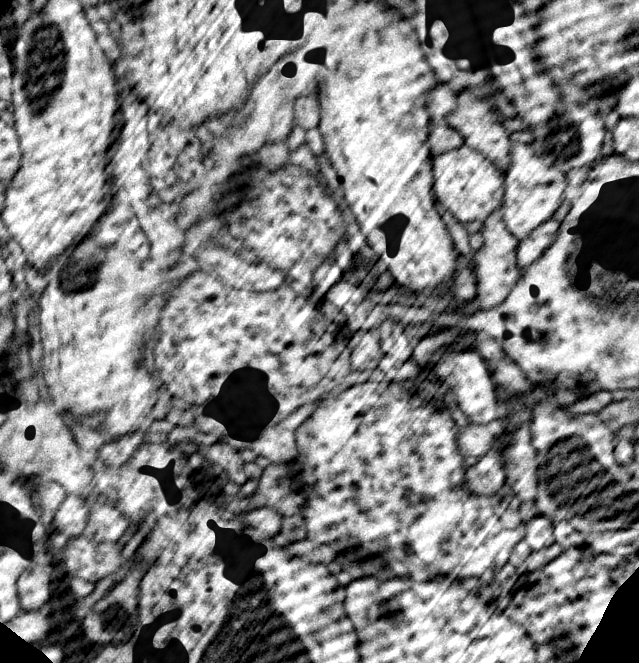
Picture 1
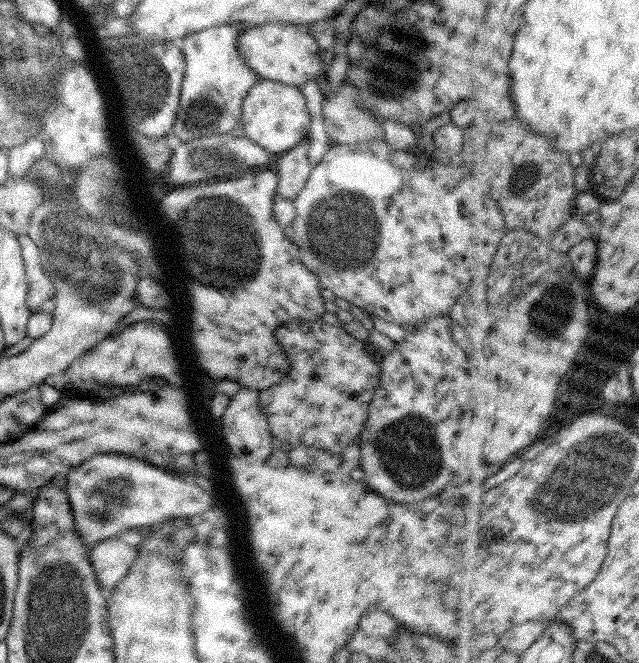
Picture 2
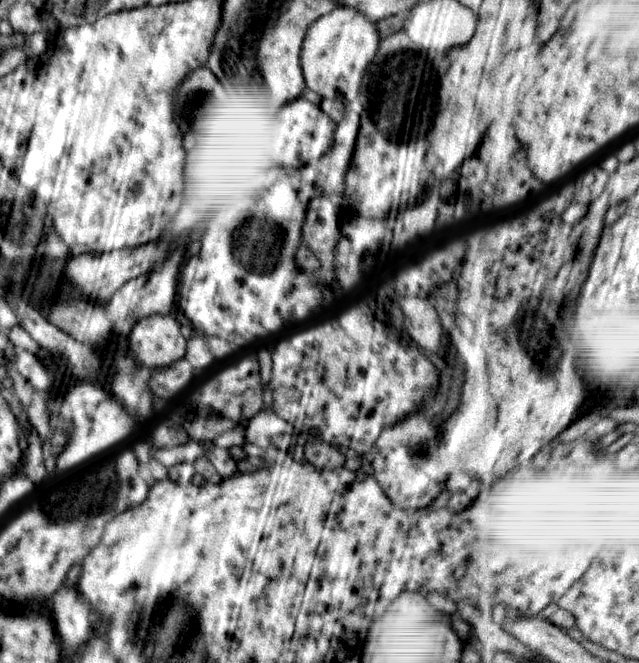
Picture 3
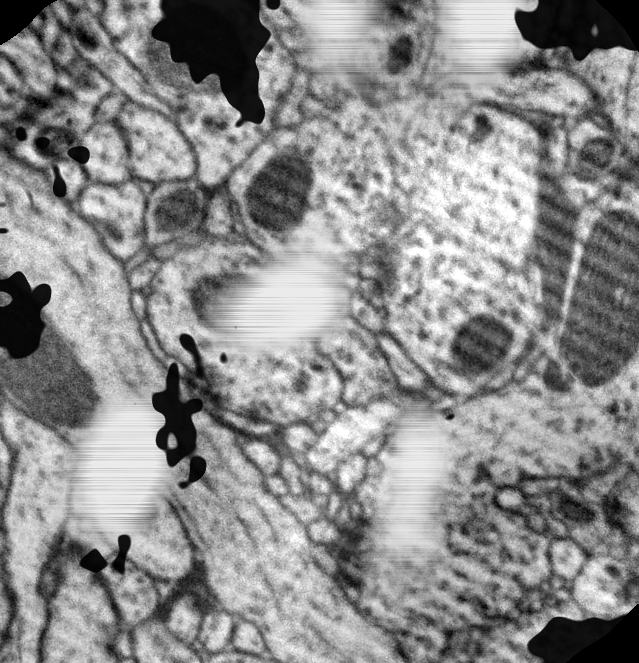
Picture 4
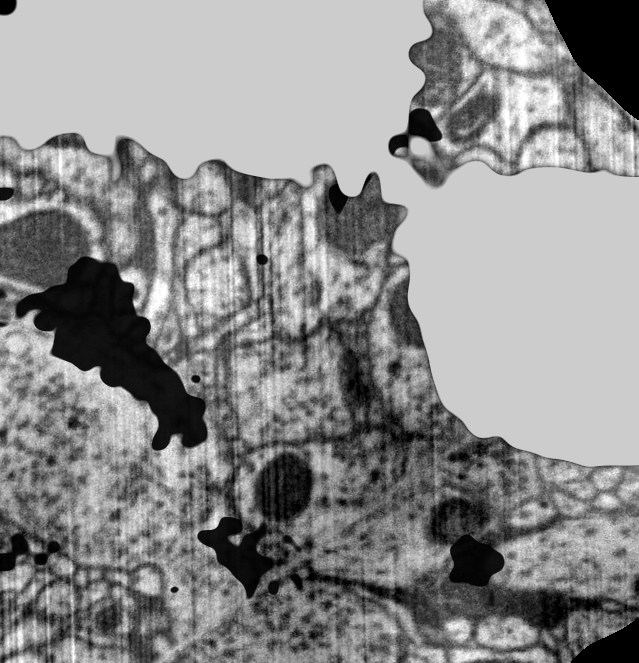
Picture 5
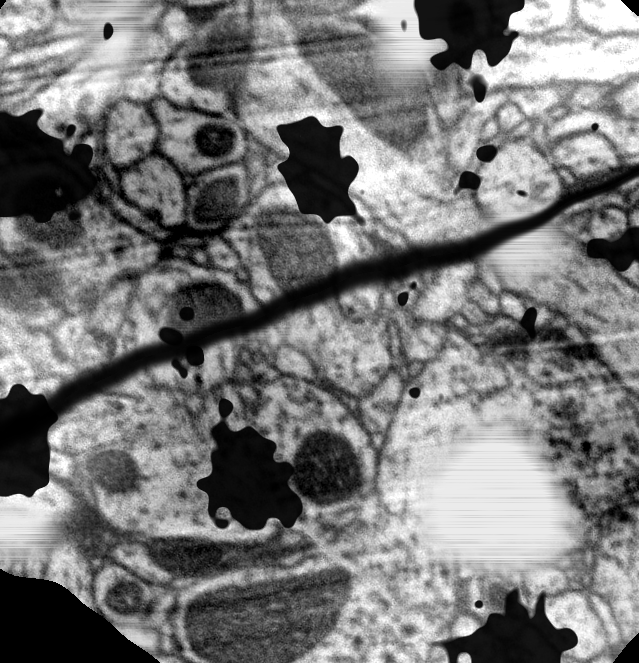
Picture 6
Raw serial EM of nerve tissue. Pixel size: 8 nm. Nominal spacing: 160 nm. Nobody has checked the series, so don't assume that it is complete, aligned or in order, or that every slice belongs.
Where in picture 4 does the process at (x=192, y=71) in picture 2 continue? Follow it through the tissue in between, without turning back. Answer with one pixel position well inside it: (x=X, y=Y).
(x=115, y=214)

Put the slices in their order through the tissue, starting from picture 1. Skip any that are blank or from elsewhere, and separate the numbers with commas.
1, 3, 5, 2, 6, 4

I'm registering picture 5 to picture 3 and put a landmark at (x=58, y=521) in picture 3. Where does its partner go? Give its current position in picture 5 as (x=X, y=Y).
(x=3, y=256)

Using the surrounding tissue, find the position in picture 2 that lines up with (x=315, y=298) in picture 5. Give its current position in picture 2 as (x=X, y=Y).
(x=266, y=323)

